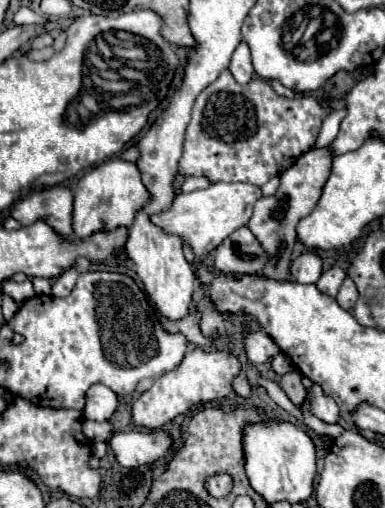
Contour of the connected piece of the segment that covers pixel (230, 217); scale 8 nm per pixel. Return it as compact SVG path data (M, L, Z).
M212 183L208 189L196 189L192 193L178 193L172 207L152 215L152 223L162 227L166 233L178 235L184 243L188 243L196 257L206 257L214 251L230 233L238 227L246 225L252 217L254 203L262 197L260 187L250 183Z

